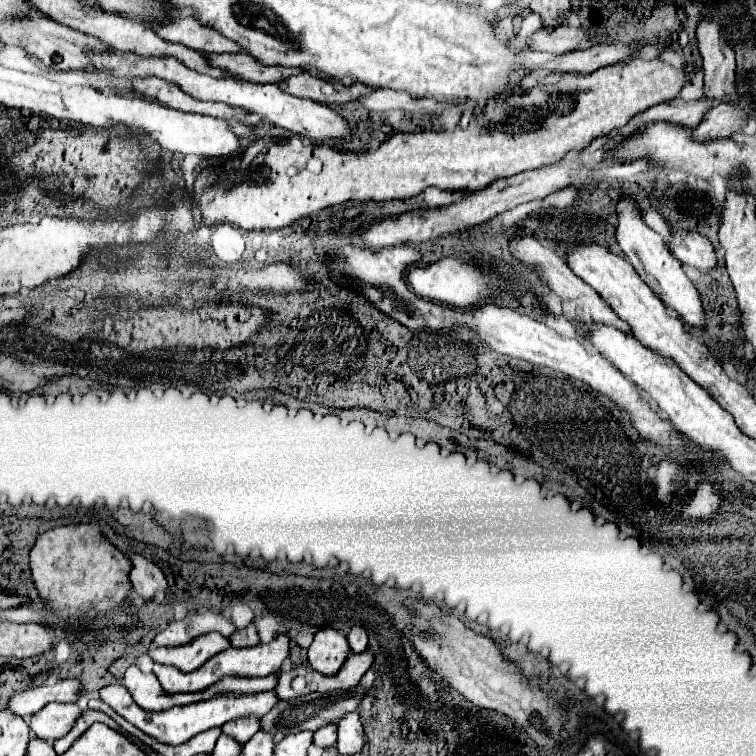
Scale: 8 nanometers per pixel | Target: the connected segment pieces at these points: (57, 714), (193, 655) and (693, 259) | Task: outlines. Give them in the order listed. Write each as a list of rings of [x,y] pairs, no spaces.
[[[47,704],[37,714],[31,716],[29,720],[31,734],[47,742],[63,738],[71,730],[79,714],[81,710],[77,708],[77,704]]]
[[[209,632],[205,636],[197,636],[197,640],[185,644],[185,646],[149,650],[149,656],[153,658],[153,662],[175,666],[181,672],[193,672],[201,664],[205,664],[205,660],[227,650],[229,646],[231,644],[225,636],[221,636],[219,632]]]
[[[695,232],[673,234],[673,256],[681,260],[681,264],[695,266],[701,272],[711,272],[717,266],[711,242]]]

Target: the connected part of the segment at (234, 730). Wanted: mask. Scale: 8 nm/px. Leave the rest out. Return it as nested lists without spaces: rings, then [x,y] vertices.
[[[245,716],[245,718],[237,718],[237,720],[231,720],[227,724],[221,726],[223,734],[229,734],[233,736],[237,742],[245,744],[247,740],[251,740],[253,734],[259,732],[259,718],[257,716]]]

